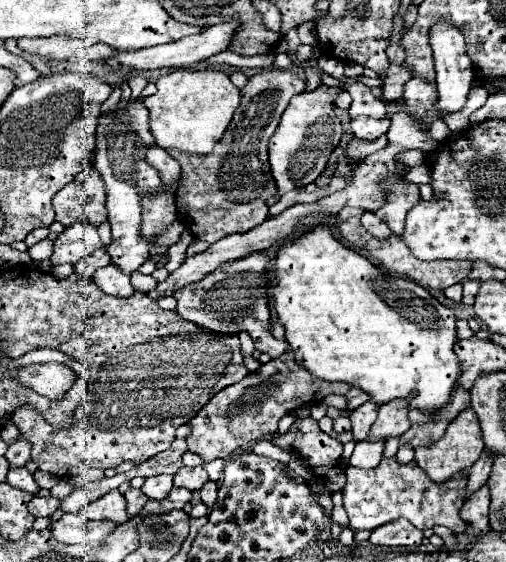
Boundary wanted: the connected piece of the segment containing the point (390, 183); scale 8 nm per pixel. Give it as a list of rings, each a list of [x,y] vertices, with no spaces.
[[[404,176],[400,178],[388,178],[386,182],[382,182],[390,188],[390,194],[386,198],[386,204],[376,210],[374,214],[384,220],[388,224],[388,228],[394,234],[402,234],[404,232],[404,218],[408,214],[408,210],[420,202],[420,192],[418,186],[412,182],[406,182]]]

